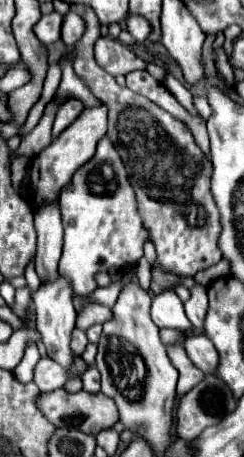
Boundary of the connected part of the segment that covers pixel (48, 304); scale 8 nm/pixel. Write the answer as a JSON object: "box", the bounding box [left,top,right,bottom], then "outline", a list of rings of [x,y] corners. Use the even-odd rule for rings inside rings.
{"box":[33,277,75,367],"outline":[[[59,277],[57,281],[53,281],[53,285],[41,285],[39,291],[33,297],[35,309],[37,309],[37,331],[41,333],[41,341],[47,349],[47,357],[51,357],[53,361],[57,361],[61,367],[71,367],[75,361],[75,355],[71,351],[71,331],[75,327],[75,309],[73,309],[73,301],[71,301],[71,291],[69,285],[63,277]]]}

